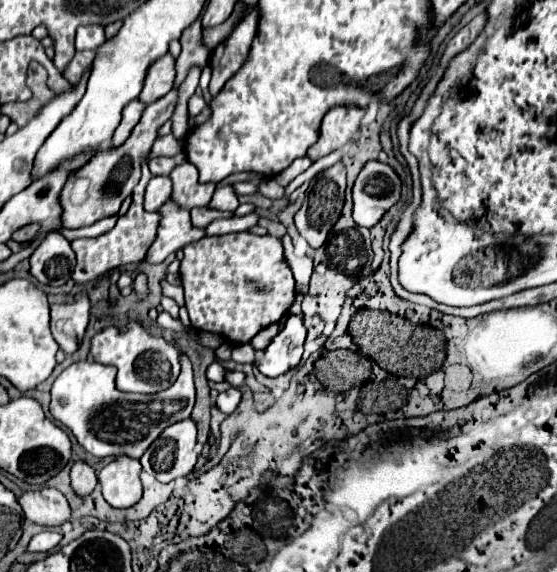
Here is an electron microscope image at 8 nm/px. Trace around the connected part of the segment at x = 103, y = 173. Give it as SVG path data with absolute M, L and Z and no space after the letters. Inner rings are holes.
M171 90L161 100L149 104L143 110L141 120L133 128L133 132L127 138L127 142L121 144L121 148L99 150L99 154L95 154L93 160L89 164L85 164L85 168L77 170L77 174L73 174L67 180L67 184L65 184L63 192L61 192L61 206L63 206L61 222L63 222L63 226L67 226L67 228L83 228L83 226L91 226L97 220L113 216L113 214L119 212L123 200L133 192L135 184L139 182L139 178L141 178L141 160L145 160L149 156L151 146L153 146L153 142L157 138L159 126L165 124L169 120L169 116L173 114L175 100L177 100L177 90ZM81 180L87 180L85 196L81 192Z

